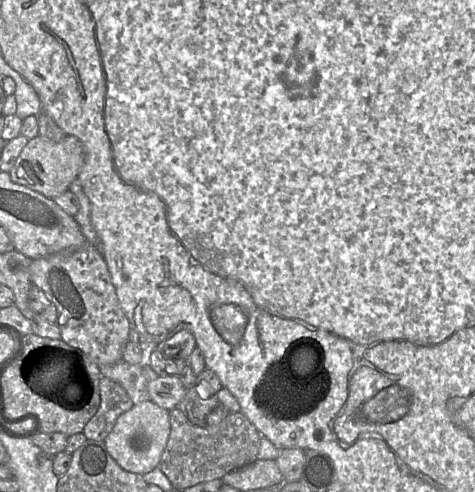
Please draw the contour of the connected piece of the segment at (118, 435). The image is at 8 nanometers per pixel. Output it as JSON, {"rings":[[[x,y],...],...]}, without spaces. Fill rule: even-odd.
{"rings":[[[150,400],[134,404],[129,411],[121,414],[103,442],[109,454],[122,469],[144,475],[159,466],[169,435],[169,411]],[[134,438],[141,441],[140,448],[133,446]]]}

